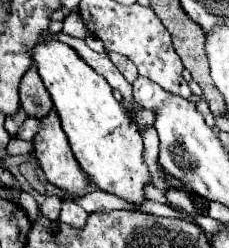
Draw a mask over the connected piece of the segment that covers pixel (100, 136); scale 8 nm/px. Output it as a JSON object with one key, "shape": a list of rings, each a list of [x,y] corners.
{"shape":[[[54,37],[40,39],[30,53],[38,67],[38,75],[54,101],[54,109],[62,121],[64,133],[68,135],[74,157],[84,173],[88,173],[88,177],[106,193],[130,203],[142,203],[146,199],[144,185],[150,183],[148,167],[142,161],[142,137],[126,107],[114,99],[108,81],[84,63],[70,45]]]}

